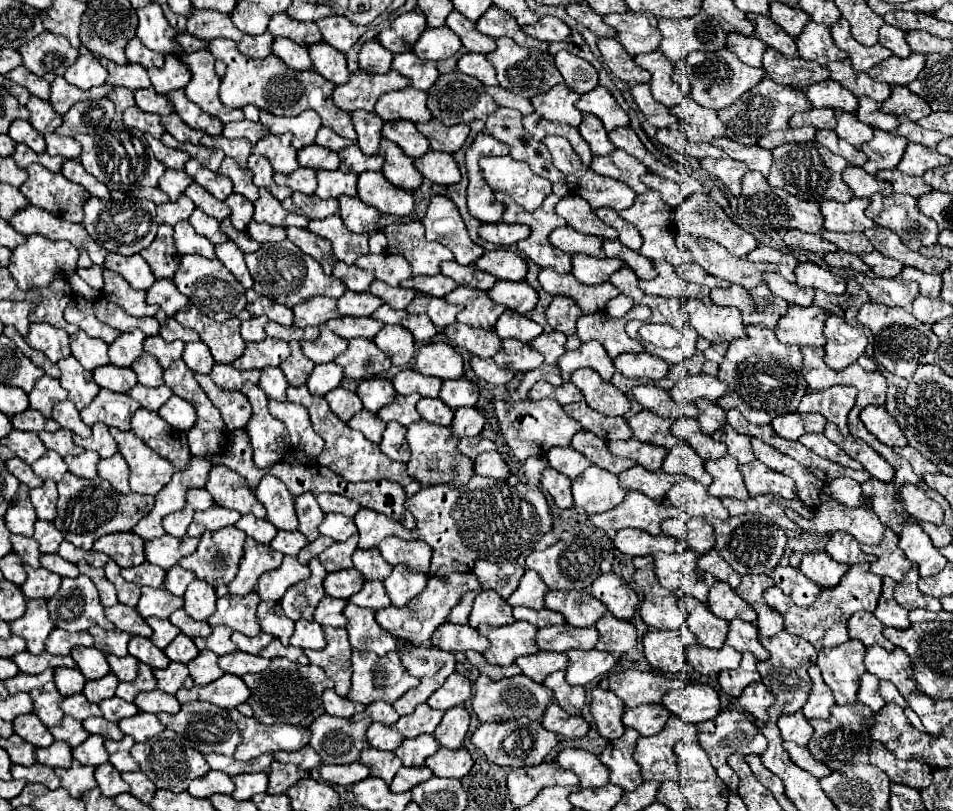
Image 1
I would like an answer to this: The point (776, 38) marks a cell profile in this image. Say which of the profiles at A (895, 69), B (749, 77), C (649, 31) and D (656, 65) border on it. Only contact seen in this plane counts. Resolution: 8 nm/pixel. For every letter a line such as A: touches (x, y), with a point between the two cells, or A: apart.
A: apart
B: apart
C: apart
D: apart

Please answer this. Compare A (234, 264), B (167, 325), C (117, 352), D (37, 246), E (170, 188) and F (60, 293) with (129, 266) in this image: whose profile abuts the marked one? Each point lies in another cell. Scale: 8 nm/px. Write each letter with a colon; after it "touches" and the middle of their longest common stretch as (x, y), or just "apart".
A: apart
B: apart
C: apart
D: apart
E: apart
F: apart

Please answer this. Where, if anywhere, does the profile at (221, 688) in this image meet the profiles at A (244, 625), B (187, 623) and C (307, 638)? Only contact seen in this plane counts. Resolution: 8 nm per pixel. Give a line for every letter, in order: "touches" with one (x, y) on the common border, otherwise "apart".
A: apart
B: apart
C: apart

